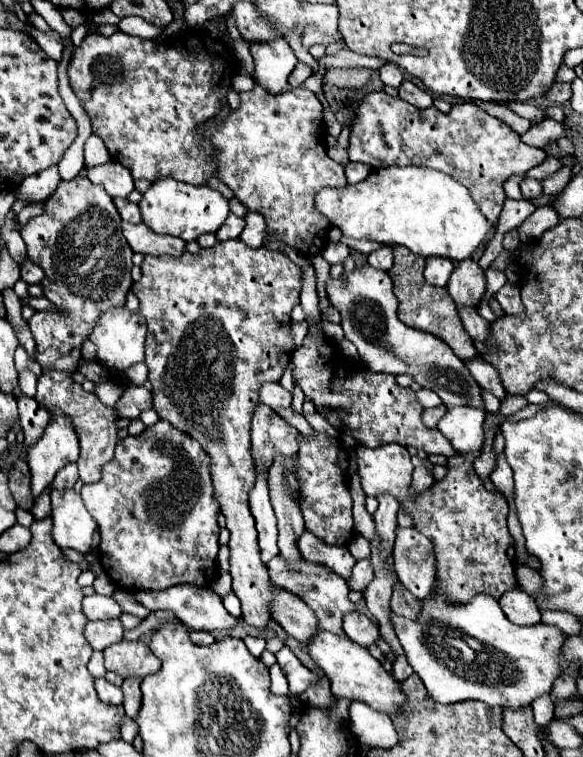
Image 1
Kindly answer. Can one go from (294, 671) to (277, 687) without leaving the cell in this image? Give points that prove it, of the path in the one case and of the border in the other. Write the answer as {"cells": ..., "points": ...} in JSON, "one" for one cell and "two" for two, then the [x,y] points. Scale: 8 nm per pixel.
{"cells":"two","points":[[277,663],[281,666],[281,669],[283,670],[285,677],[287,677],[287,681],[289,682],[290,696]]}

